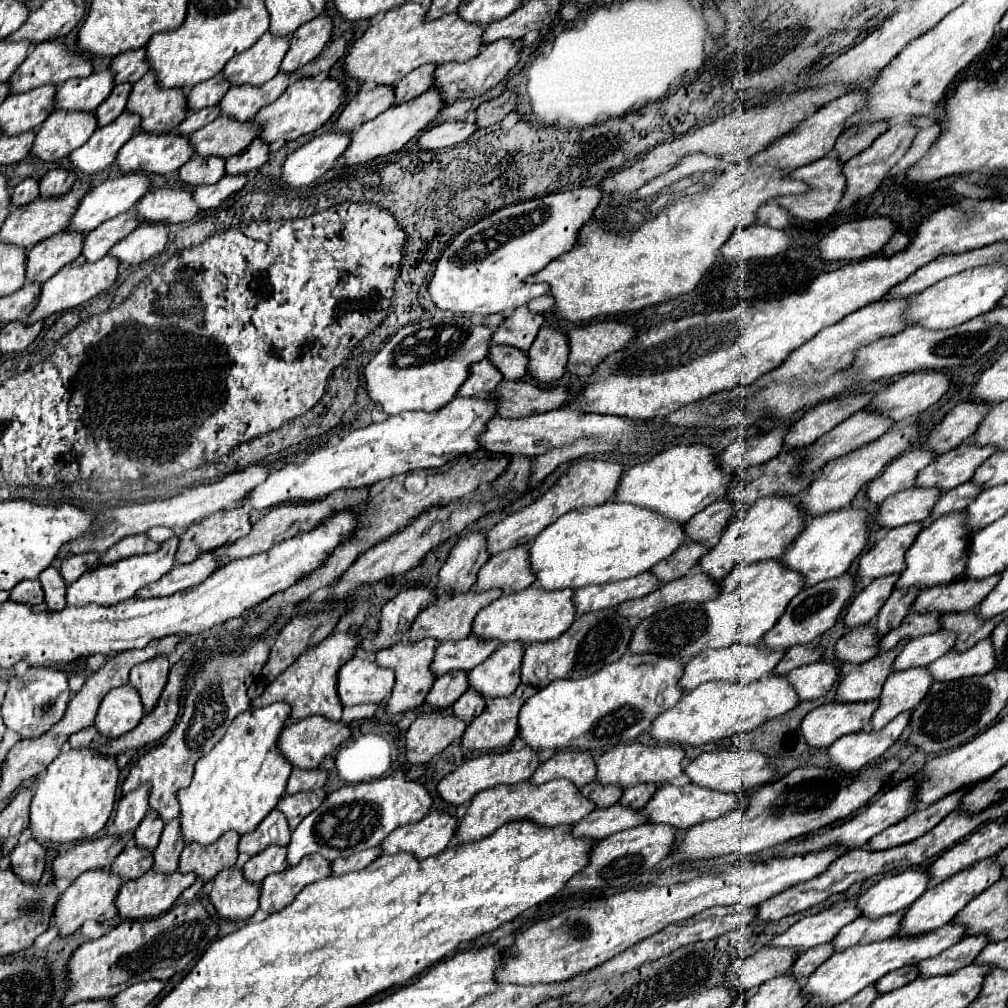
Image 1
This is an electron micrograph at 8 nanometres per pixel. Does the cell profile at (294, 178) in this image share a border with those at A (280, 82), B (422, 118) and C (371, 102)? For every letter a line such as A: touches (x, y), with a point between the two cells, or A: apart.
A: apart
B: touches (349, 143)
C: touches (343, 130)

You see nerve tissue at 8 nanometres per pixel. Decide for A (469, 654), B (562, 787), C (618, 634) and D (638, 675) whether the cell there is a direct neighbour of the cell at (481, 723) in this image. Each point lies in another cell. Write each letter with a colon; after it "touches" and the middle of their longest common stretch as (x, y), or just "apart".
A: apart
B: apart
C: touches (529, 683)
D: touches (519, 713)

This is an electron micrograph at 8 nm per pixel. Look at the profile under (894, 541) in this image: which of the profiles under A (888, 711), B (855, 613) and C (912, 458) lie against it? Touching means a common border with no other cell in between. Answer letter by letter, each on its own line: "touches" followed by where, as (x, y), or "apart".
A: apart
B: touches (885, 575)
C: apart

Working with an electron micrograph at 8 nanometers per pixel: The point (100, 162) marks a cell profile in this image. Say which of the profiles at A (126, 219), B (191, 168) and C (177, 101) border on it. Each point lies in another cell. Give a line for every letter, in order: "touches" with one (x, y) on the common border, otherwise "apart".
A: apart
B: apart
C: touches (135, 114)

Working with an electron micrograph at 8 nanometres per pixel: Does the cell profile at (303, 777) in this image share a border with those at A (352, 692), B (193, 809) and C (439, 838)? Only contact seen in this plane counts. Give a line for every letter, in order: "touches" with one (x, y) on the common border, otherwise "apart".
A: apart
B: touches (288, 780)
C: apart

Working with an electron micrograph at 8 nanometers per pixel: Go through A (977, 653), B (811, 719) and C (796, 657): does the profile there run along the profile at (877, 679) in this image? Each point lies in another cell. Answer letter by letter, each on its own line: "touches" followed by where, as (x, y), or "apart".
A: apart
B: touches (855, 702)
C: apart

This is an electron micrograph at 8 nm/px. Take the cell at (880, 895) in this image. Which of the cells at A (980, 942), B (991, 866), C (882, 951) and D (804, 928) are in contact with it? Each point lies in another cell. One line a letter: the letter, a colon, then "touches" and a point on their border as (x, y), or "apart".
A: apart
B: touches (920, 896)
C: apart
D: touches (858, 906)

